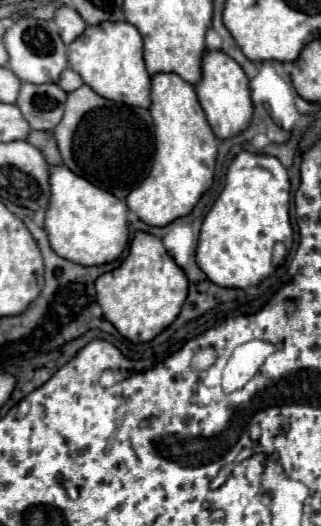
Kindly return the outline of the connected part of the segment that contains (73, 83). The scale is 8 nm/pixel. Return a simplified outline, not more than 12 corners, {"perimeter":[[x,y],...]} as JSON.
{"perimeter":[[75,70],[61,74],[59,86],[73,92],[83,86],[83,80]]}

